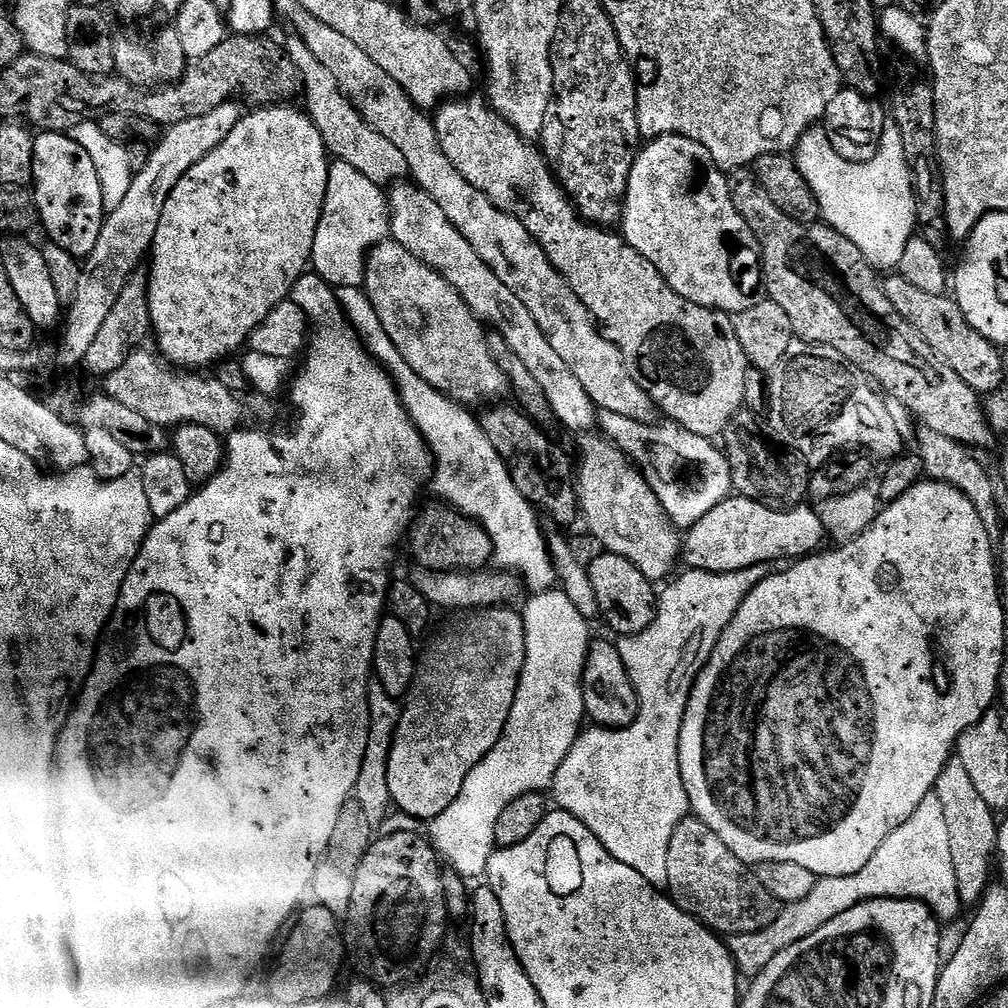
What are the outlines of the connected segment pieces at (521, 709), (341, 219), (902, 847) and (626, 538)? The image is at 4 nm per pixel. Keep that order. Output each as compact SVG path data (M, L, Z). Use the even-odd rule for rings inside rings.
M540 592L522 608L526 630L526 662L518 694L500 741L470 770L462 791L442 817L444 825L430 832L441 857L457 864L470 876L484 876L496 851L498 818L514 798L549 787L558 766L582 731L584 711L584 663L588 661L590 635L585 613L567 592Z
M333 159L328 169L328 189L322 218L314 238L311 267L317 273L328 274L331 268L363 269L366 257L374 245L390 232L390 213L385 189L377 181L366 178L345 162Z
M929 794L918 806L918 810L914 810L914 814L910 814L910 818L906 818L898 830L890 833L886 842L878 846L874 858L862 866L862 870L849 876L824 876L817 879L812 889L799 900L791 901L788 908L785 907L776 920L770 922L770 926L754 930L751 934L735 933L731 937L730 947L737 969L742 970L745 977L748 975L748 978L755 978L768 965L769 960L773 960L782 950L814 934L814 930L830 922L830 918L838 918L838 914L853 905L878 896L917 898L924 901L944 922L954 919L962 909L951 853L950 829L946 824L942 802L935 794Z
M603 435L584 436L580 440L580 460L578 456L578 508L588 519L588 524L596 532L609 532L620 539L618 551L628 556L643 570L649 580L659 582L682 556L682 532L675 521L668 516L659 496L649 484L649 477L616 444L609 442Z

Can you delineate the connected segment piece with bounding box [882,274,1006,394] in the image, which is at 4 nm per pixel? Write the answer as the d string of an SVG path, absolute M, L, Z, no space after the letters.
M899 274L885 275L882 283L884 293L890 302L894 302L898 312L907 316L941 360L948 363L950 370L954 370L954 374L958 374L976 392L989 394L1005 383L1004 356L1000 353L1003 351L966 320L951 295L928 294Z

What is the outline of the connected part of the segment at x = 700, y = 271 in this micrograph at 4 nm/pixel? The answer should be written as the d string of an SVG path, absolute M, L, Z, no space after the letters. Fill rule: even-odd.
M657 136L637 151L624 195L622 235L630 247L658 266L673 290L695 304L732 314L747 305L762 285L761 269L748 269L751 264L759 265L762 260L756 231L734 206L725 169L717 166L710 150L694 138Z

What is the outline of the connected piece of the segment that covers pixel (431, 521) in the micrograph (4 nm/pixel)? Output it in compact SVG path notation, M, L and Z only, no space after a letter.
M447 502L440 504L425 503L417 511L414 523L410 528L410 544L416 547L416 552L428 564L437 568L479 569L479 564L493 559L492 539L488 529L479 520L460 512Z

